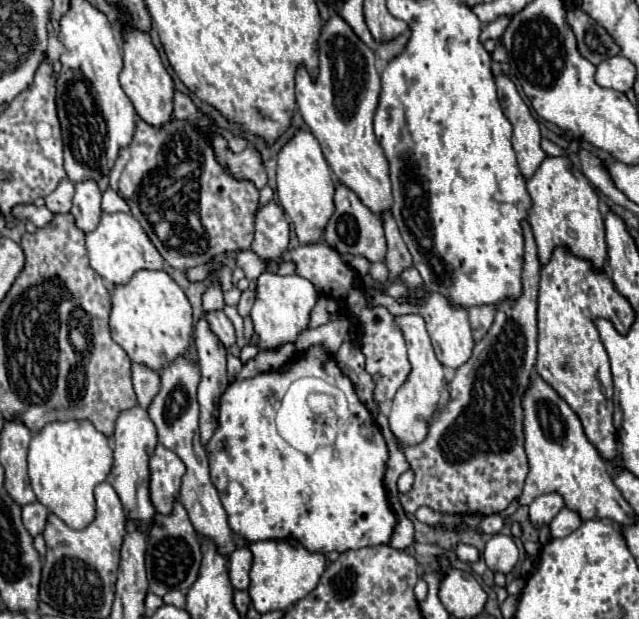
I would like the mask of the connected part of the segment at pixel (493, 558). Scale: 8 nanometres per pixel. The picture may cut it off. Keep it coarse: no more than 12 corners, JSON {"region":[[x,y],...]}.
{"region":[[495,534],[483,552],[493,572],[509,574],[519,550],[513,538]]}

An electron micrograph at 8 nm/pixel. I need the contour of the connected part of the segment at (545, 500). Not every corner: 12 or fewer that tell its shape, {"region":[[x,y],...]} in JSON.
{"region":[[557,492],[537,496],[529,506],[535,526],[549,524],[565,506]]}

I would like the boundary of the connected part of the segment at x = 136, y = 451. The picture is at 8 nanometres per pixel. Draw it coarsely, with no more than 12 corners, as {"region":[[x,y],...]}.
{"region":[[139,404],[117,416],[107,482],[127,516],[155,514],[147,460],[155,424]]}

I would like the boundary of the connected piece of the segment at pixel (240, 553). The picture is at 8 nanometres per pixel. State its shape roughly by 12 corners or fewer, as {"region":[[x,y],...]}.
{"region":[[249,542],[229,554],[229,576],[235,590],[249,588],[253,554]]}

